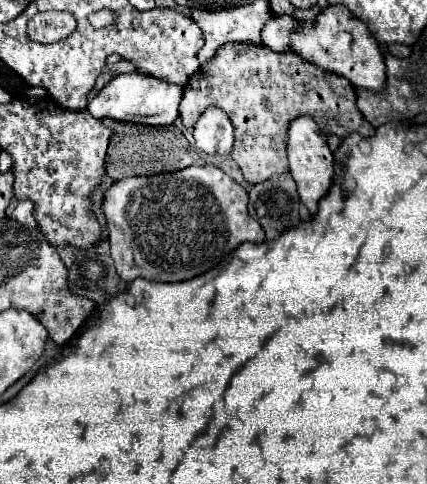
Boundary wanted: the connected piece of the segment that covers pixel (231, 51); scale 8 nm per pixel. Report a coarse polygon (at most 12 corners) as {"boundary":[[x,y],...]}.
{"boundary":[[227,43],[191,76],[235,128],[255,184],[287,170],[287,128],[375,134],[347,78]]}

